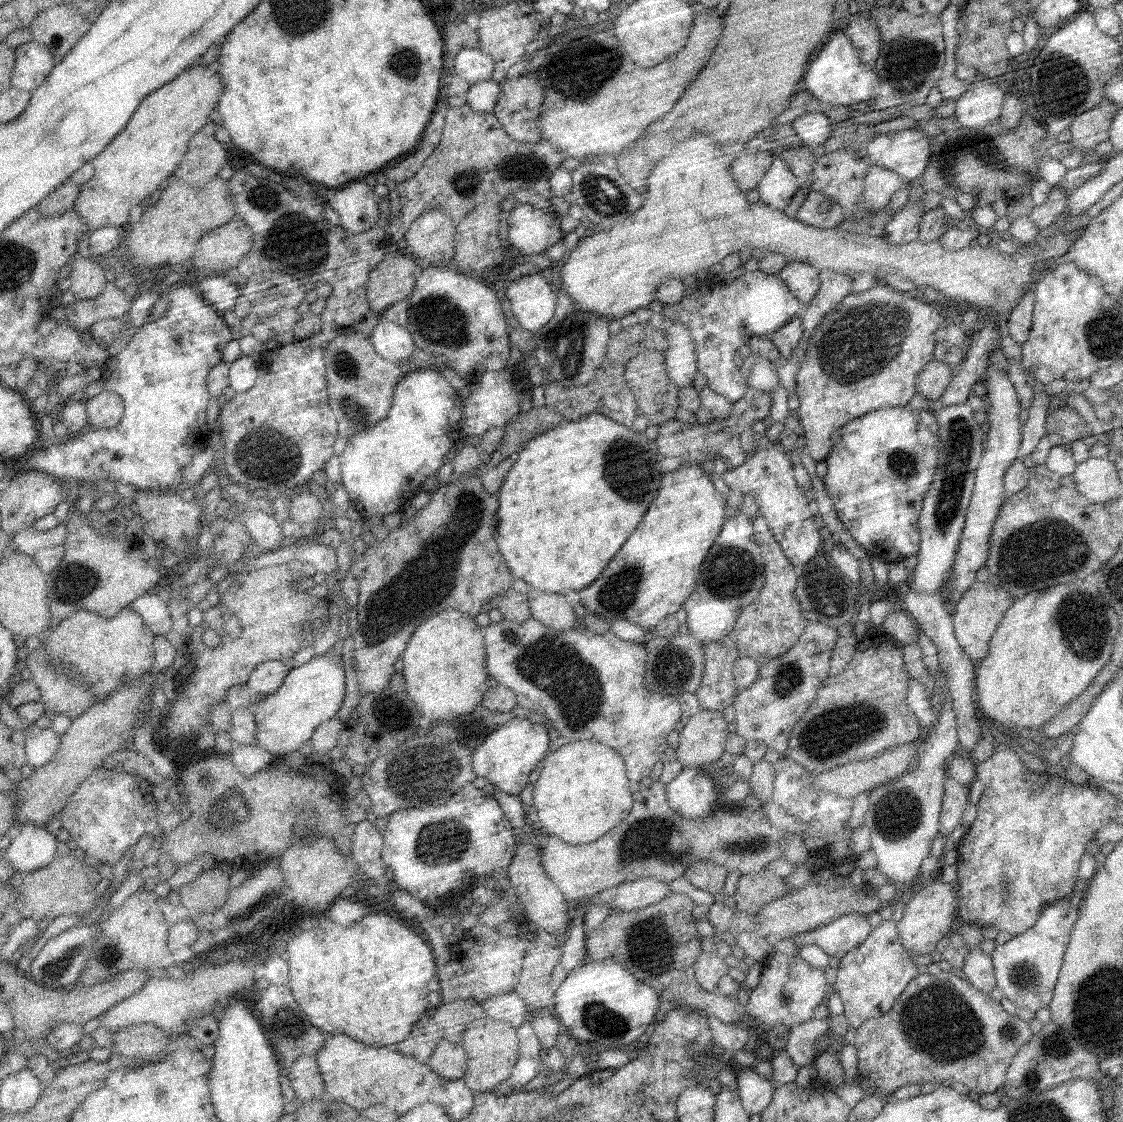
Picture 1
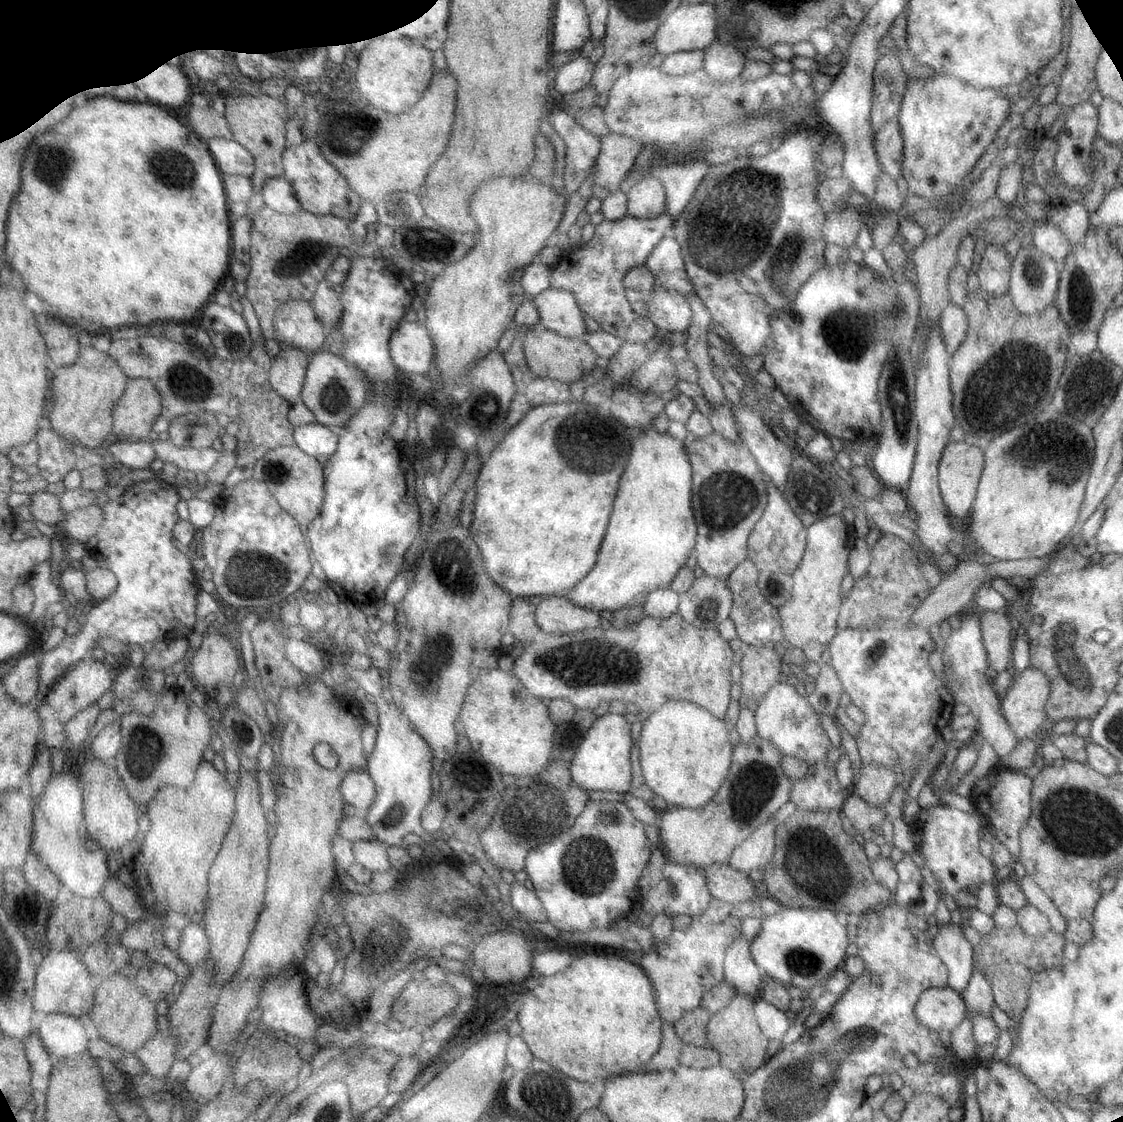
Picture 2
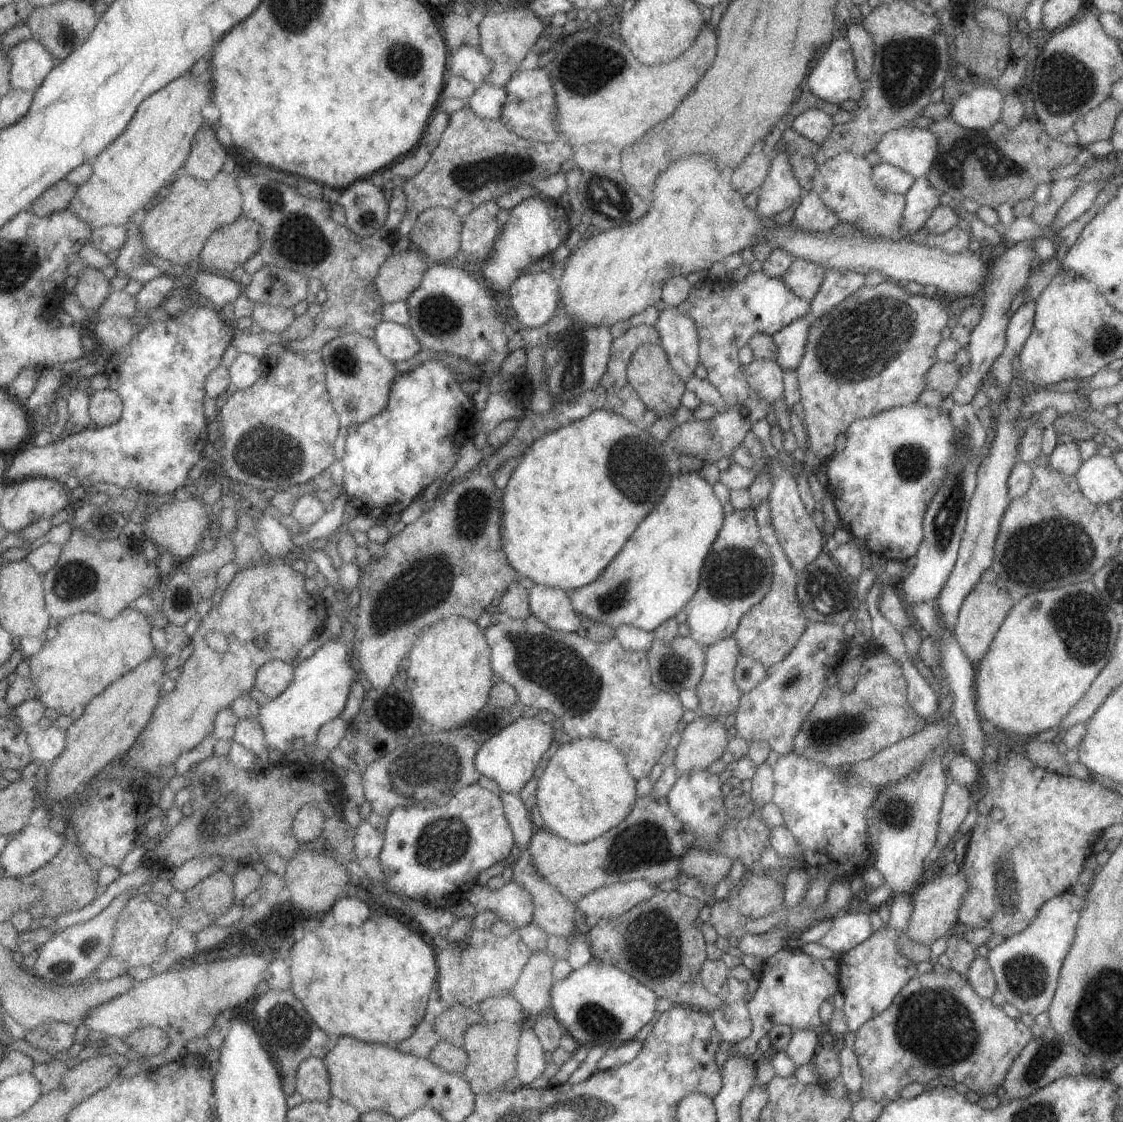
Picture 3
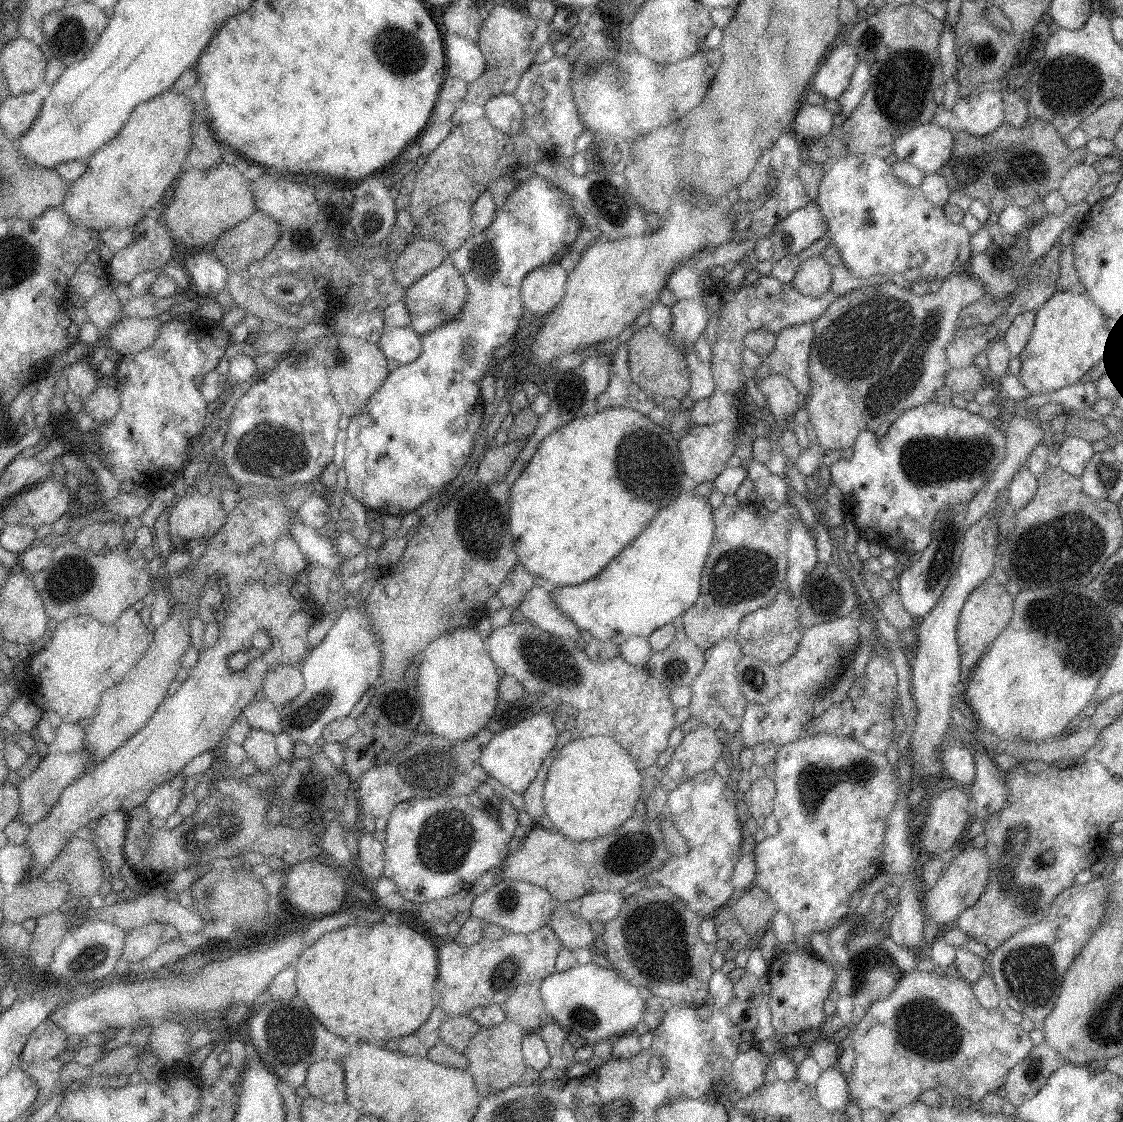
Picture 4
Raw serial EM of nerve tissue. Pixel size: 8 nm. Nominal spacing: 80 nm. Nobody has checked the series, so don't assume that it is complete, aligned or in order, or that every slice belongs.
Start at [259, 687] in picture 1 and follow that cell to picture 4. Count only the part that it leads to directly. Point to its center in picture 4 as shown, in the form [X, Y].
[283, 685]

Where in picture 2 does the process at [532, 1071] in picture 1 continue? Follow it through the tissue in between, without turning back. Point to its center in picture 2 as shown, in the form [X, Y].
[772, 1022]

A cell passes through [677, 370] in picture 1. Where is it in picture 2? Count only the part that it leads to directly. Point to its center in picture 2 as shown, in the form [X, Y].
[559, 312]

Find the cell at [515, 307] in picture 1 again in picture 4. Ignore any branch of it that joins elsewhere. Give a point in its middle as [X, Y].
[543, 289]

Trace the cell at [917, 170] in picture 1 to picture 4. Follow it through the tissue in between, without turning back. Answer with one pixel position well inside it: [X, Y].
[928, 147]

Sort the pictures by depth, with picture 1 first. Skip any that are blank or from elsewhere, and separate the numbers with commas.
1, 3, 2, 4

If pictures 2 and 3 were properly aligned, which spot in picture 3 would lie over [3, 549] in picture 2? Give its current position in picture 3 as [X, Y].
[36, 327]

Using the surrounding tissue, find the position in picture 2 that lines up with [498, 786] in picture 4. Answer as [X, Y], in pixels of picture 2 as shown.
[606, 794]

